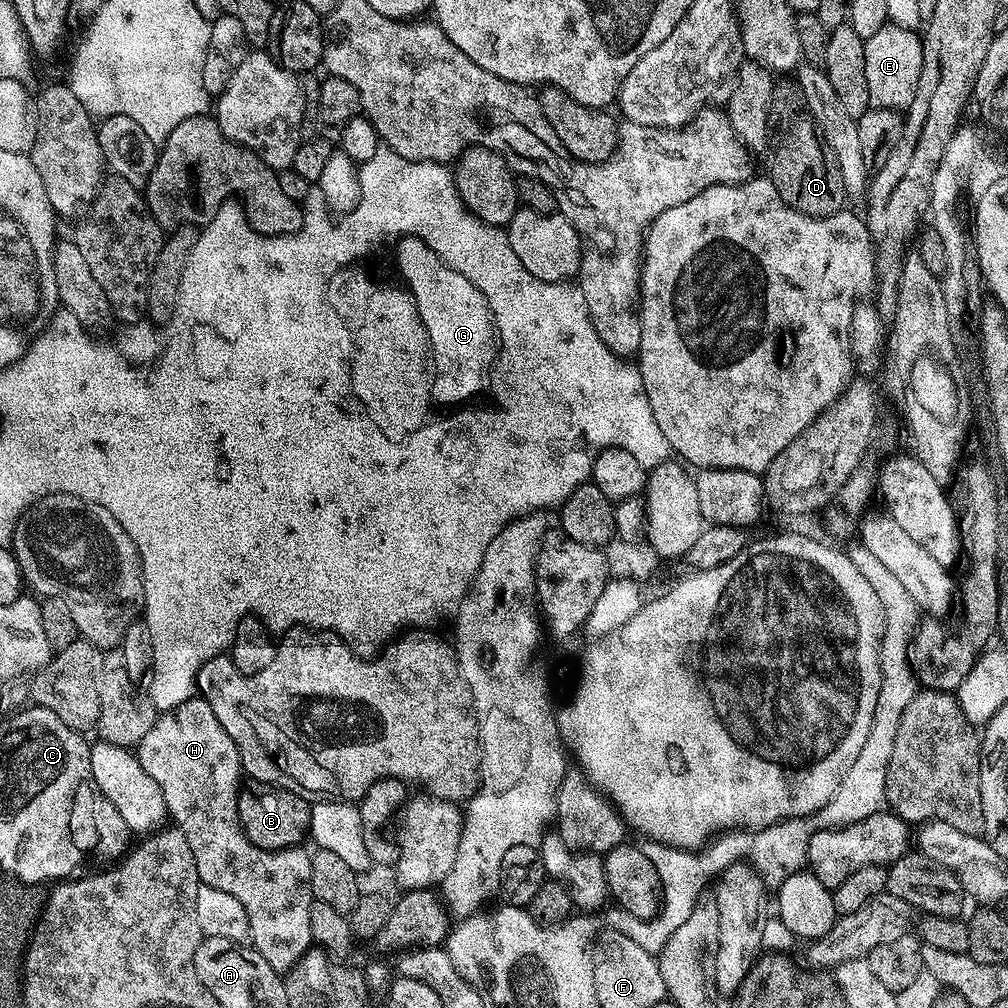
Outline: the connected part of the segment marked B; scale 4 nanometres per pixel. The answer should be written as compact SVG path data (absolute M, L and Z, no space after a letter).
M249 779L238 794L238 818L246 838L250 838L255 848L267 852L303 845L312 827L312 809L305 797L253 779Z

